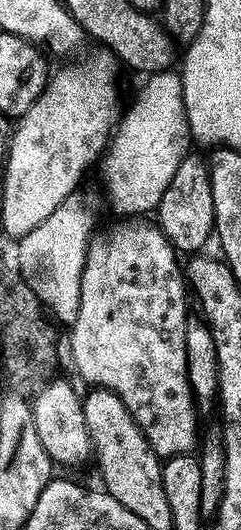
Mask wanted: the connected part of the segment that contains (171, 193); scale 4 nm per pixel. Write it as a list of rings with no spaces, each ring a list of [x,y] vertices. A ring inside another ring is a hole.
[[[187,154],[172,175],[168,188],[164,190],[162,200],[156,207],[159,227],[170,239],[170,243],[182,254],[194,254],[206,244],[216,228],[214,219],[214,195],[210,185],[210,170],[205,159]]]

